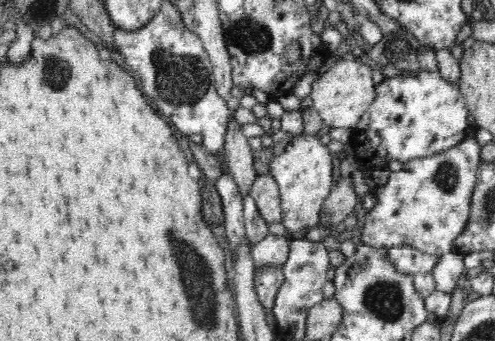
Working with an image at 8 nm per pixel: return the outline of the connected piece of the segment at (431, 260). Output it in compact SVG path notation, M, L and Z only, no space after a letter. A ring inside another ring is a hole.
M398 245L389 250L389 261L393 263L399 273L417 275L431 273L442 259L439 255L430 255L410 247Z

